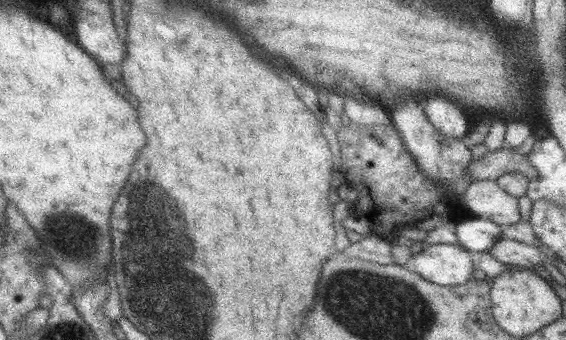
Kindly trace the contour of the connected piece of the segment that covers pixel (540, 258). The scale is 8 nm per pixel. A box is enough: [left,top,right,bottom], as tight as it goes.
[486,238,546,269]

